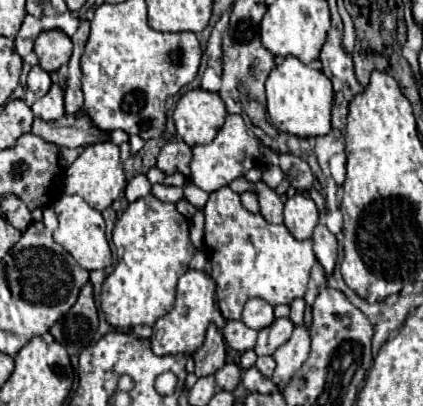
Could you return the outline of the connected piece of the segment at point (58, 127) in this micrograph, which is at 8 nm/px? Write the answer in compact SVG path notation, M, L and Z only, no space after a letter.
M86 114L64 116L54 122L34 118L32 132L60 148L78 148L84 144L96 144L96 142L106 140L106 132L98 130Z

